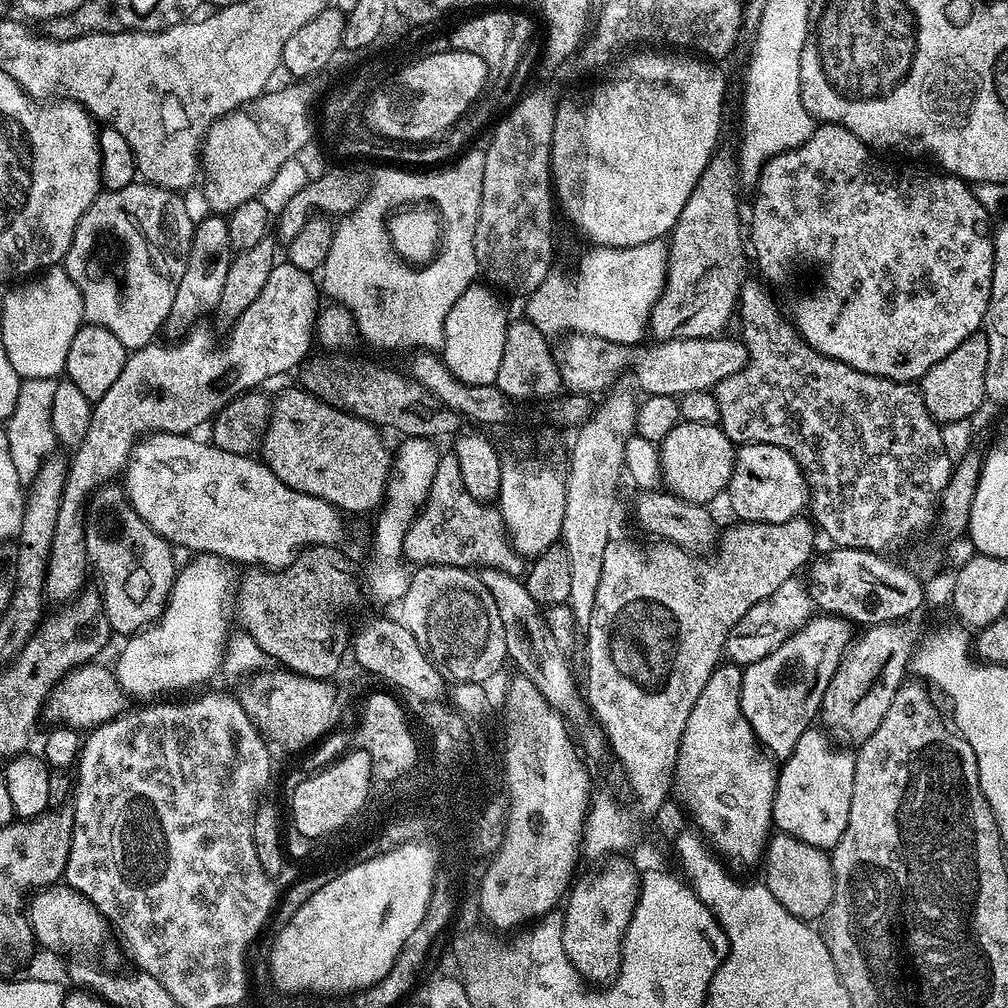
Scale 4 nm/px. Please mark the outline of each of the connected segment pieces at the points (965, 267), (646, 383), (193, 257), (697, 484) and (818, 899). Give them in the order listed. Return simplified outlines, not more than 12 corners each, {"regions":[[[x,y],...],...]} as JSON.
{"regions":[[[821,123],[754,185],[815,352],[918,382],[981,331],[993,225]],[[677,338],[632,360],[650,396],[707,392],[748,364],[739,339]],[[228,221],[193,227],[167,331],[215,313],[233,255]],[[676,424],[658,449],[663,487],[708,506],[737,445],[719,424]],[[777,831],[762,883],[800,920],[834,898],[831,855]]]}

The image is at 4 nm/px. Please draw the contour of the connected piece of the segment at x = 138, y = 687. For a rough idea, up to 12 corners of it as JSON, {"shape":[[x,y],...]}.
{"shape":[[203,554],[114,663],[152,702],[221,671],[238,587]]}

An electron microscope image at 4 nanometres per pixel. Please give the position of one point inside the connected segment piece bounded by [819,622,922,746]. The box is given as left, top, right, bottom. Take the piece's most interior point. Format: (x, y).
(872, 669)

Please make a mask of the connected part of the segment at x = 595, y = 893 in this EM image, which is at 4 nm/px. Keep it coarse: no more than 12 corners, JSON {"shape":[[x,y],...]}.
{"shape":[[624,859],[577,879],[560,937],[592,986],[619,974],[641,873]]}

